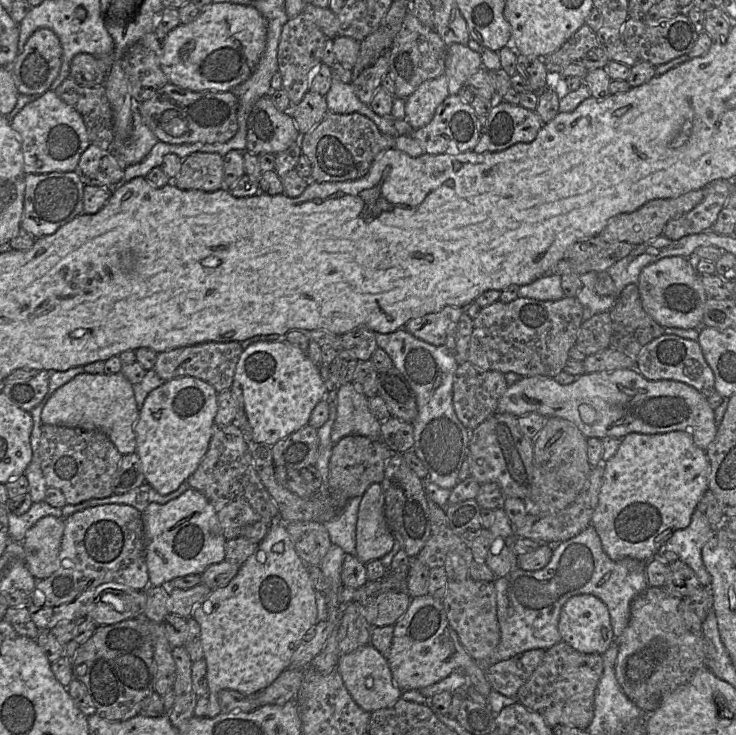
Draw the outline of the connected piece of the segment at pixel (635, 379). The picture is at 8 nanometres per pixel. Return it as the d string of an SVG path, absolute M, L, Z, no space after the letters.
M636 367L584 373L569 385L562 385L552 377L524 376L507 388L496 412L516 417L535 412L546 418L563 418L575 424L586 438L622 439L632 432L688 431L694 444L704 451L718 430L715 410L703 394L680 381L647 380Z

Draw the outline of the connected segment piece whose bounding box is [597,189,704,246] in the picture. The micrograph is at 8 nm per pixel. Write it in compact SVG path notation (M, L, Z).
M704 189L693 190L675 198L654 199L631 213L621 213L613 217L597 236L606 243L628 242L635 245L662 235L668 221L675 219L696 207L704 198Z

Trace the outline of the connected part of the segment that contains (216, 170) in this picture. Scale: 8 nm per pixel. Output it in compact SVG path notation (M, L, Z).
M194 152L182 161L181 169L172 181L181 190L212 192L223 188L224 156L217 153Z

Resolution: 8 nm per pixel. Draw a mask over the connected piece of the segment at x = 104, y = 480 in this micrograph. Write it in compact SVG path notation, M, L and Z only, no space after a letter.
M41 424L39 454L47 487L59 489L68 505L114 494L114 480L123 455L103 432Z

